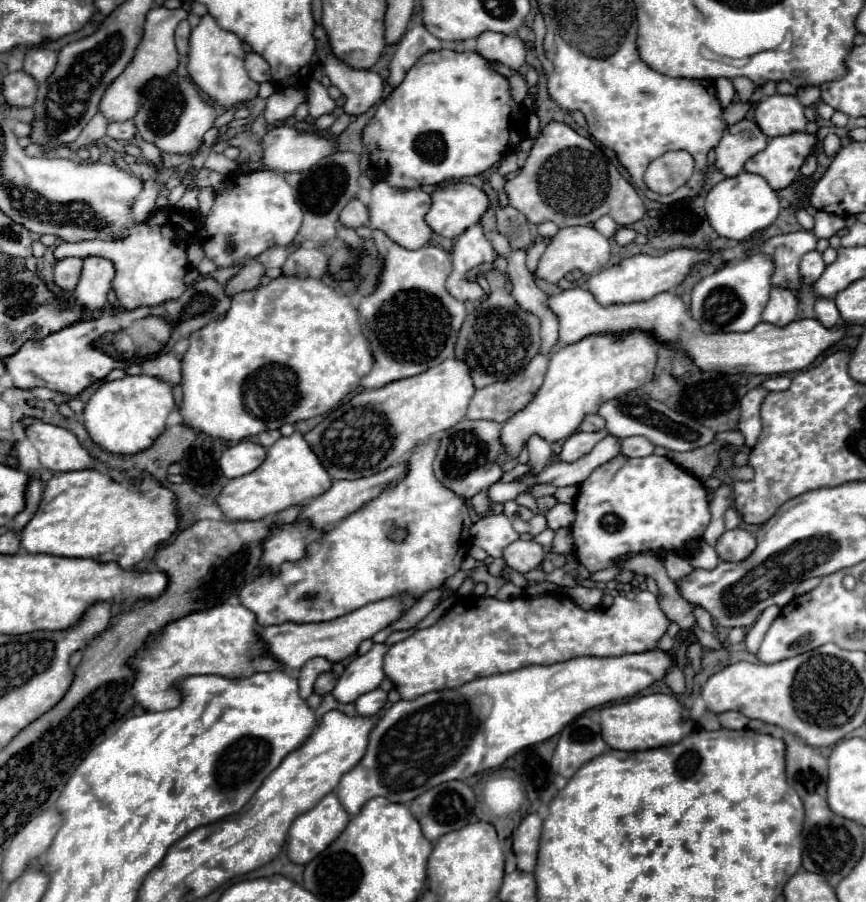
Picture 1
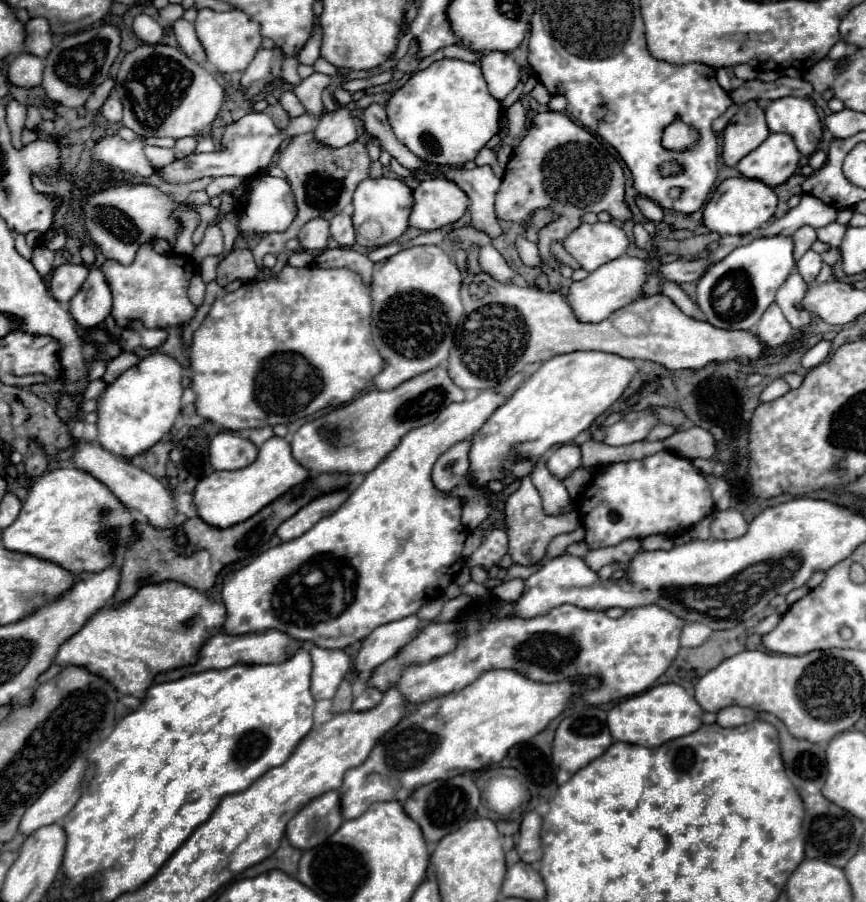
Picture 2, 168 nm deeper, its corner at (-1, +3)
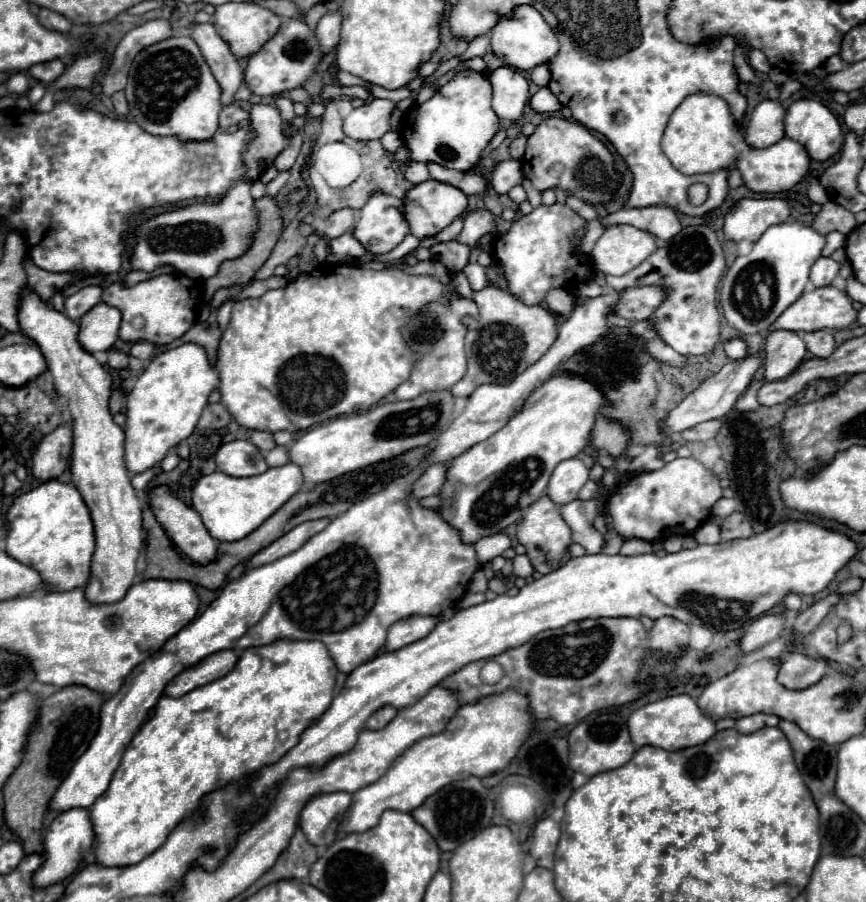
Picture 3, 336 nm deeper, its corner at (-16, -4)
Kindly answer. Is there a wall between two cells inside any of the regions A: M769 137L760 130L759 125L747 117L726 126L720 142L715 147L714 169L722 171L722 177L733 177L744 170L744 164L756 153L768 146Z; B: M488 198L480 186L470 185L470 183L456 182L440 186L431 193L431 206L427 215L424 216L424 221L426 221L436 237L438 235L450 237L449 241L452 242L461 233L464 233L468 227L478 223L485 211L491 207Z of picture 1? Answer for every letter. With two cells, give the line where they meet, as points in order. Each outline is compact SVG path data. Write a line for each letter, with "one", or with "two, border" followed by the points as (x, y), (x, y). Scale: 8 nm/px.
A: one
B: one

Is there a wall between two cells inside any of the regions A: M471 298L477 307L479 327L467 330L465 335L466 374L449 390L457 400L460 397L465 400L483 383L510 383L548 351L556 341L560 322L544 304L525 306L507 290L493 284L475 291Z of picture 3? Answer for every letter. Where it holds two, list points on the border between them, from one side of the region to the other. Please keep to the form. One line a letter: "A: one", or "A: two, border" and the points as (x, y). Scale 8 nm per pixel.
A: one

